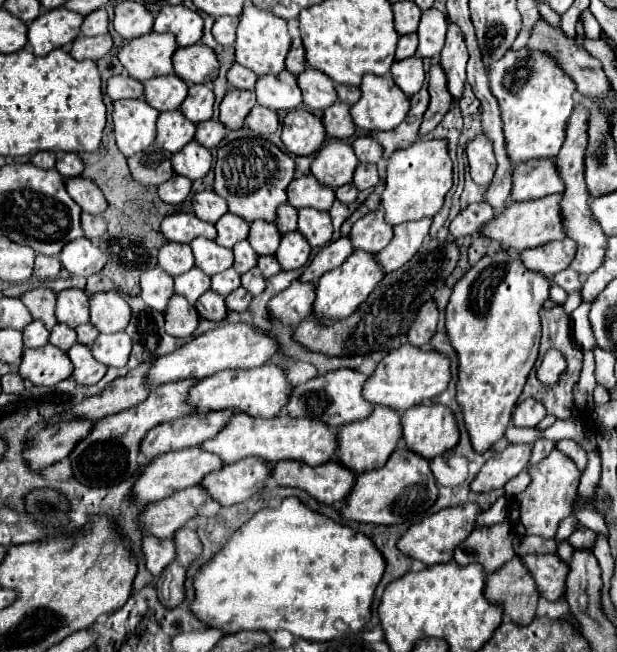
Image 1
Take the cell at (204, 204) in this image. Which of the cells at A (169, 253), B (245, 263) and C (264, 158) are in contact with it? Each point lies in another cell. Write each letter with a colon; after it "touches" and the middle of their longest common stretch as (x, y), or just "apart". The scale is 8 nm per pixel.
A: apart
B: apart
C: touches (221, 197)

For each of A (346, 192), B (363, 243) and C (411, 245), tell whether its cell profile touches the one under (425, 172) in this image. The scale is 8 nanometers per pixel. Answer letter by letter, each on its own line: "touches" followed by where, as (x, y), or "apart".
A: apart
B: touches (384, 217)
C: touches (413, 220)

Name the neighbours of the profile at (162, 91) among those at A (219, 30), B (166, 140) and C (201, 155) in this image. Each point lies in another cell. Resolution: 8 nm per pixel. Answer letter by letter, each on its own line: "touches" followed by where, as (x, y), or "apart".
A: apart
B: touches (170, 110)
C: apart

